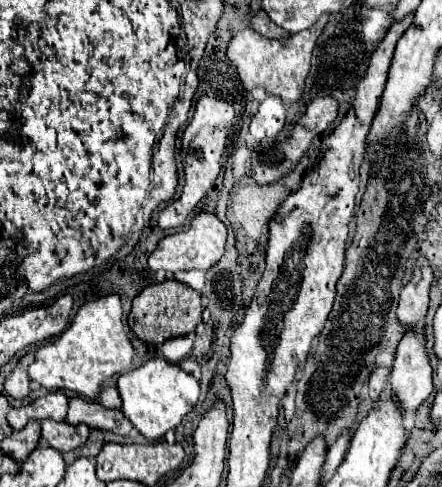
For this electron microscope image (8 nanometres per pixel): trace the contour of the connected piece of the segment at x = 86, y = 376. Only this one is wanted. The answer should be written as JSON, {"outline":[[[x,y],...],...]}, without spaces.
{"outline":[[[106,295],[98,297],[96,301],[84,303],[62,335],[38,347],[34,363],[28,367],[28,375],[48,391],[68,389],[82,397],[96,399],[106,377],[120,375],[132,369],[132,357],[134,349],[122,325],[120,297]]]}

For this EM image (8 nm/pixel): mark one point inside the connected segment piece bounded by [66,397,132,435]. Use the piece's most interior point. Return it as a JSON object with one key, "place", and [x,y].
{"place":[92,414]}

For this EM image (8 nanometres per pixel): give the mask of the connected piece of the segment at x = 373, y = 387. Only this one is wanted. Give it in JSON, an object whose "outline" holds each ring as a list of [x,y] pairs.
{"outline":[[[376,367],[370,375],[370,399],[376,401],[380,393],[386,389],[386,377],[390,375],[390,367]]]}

